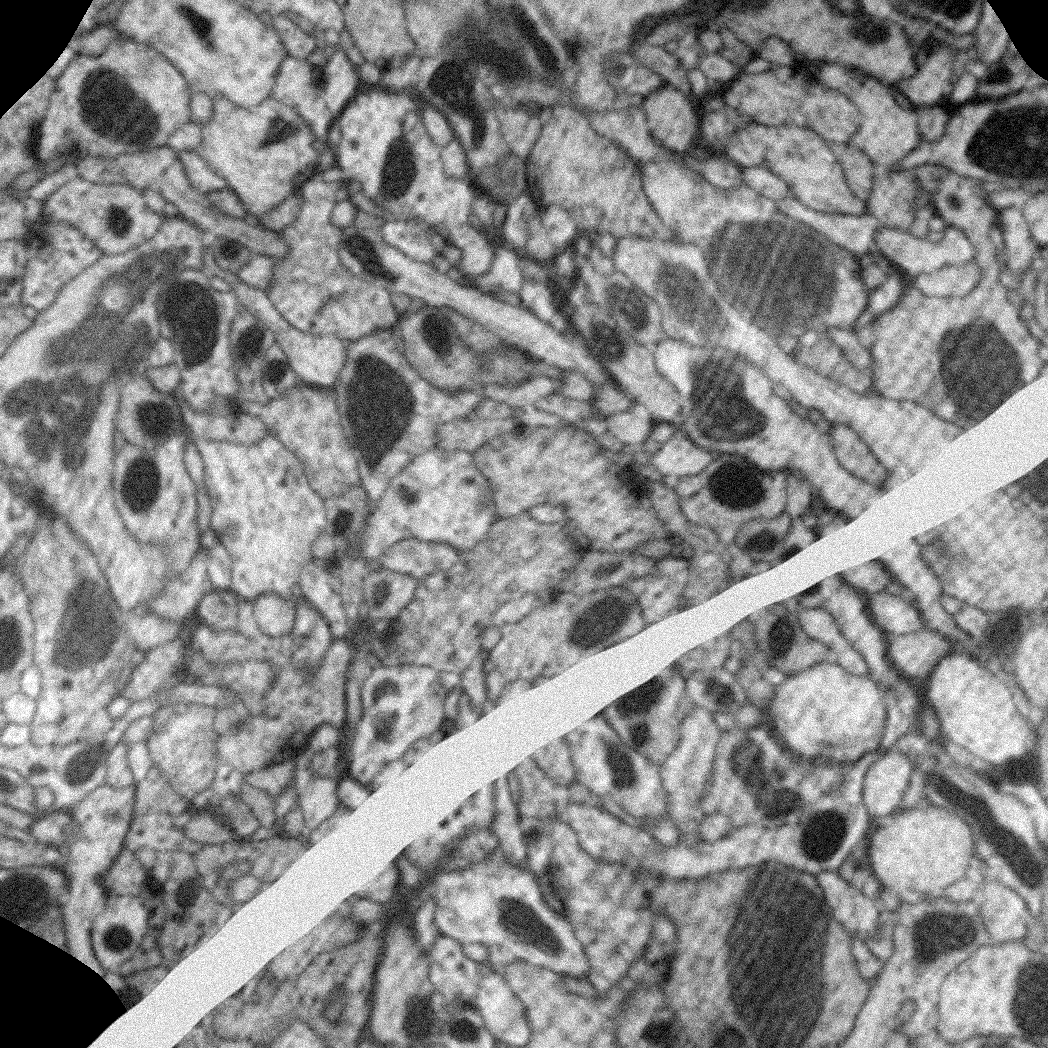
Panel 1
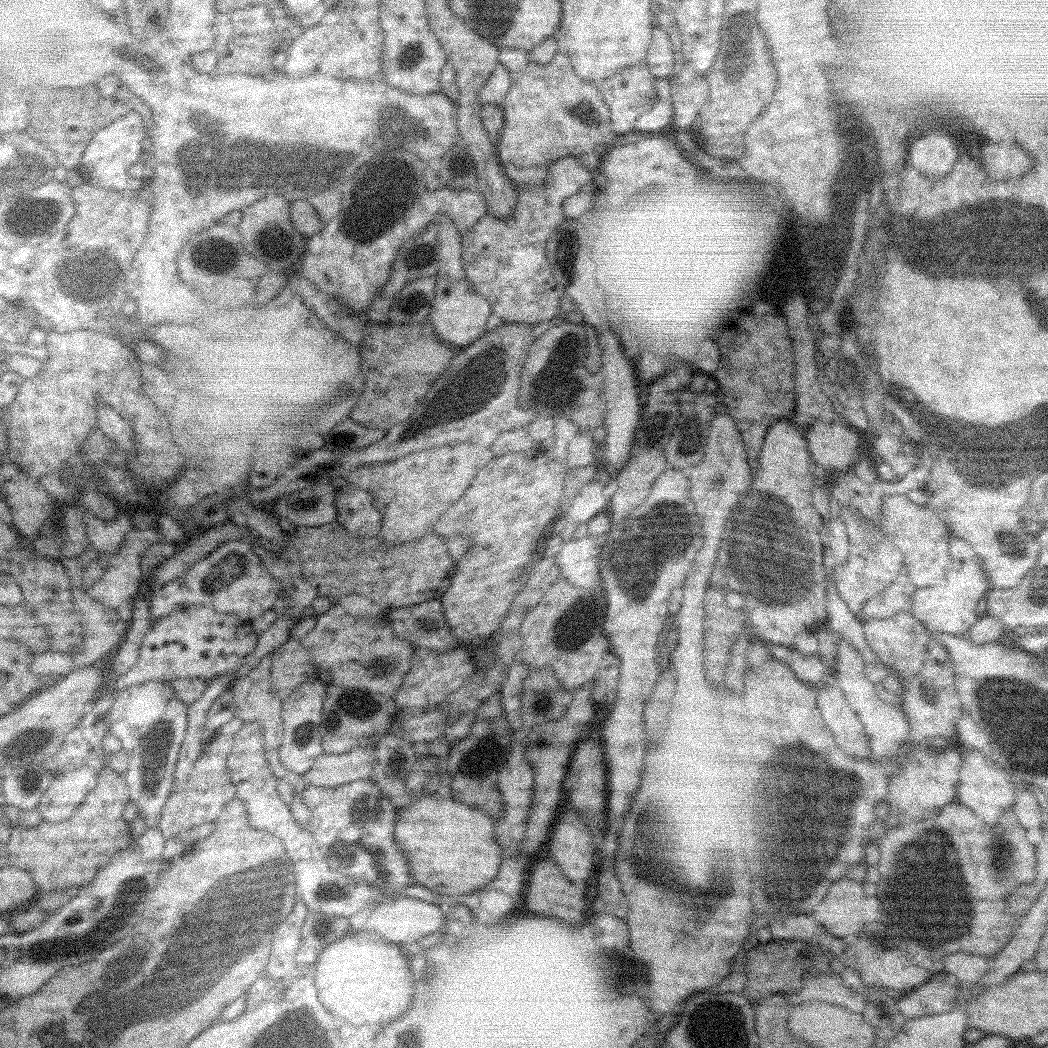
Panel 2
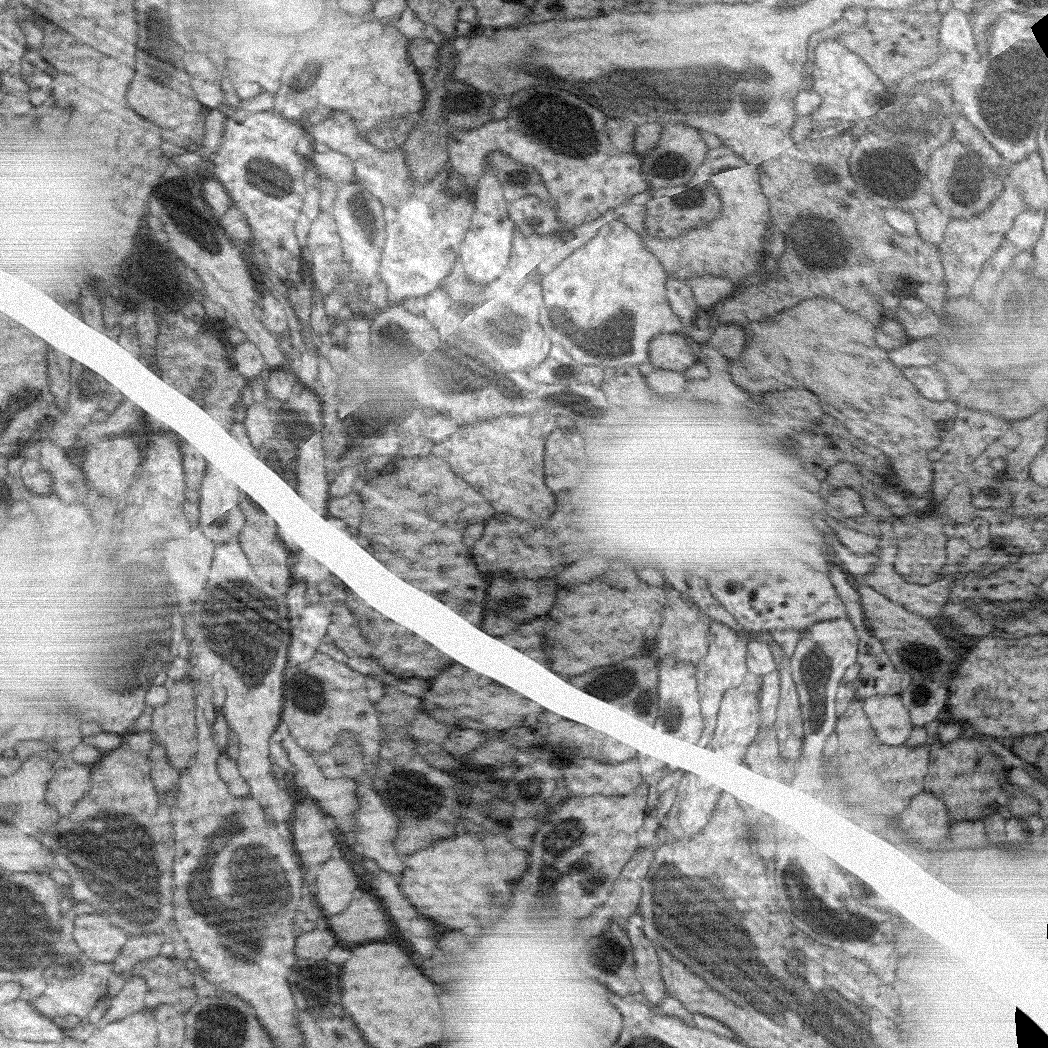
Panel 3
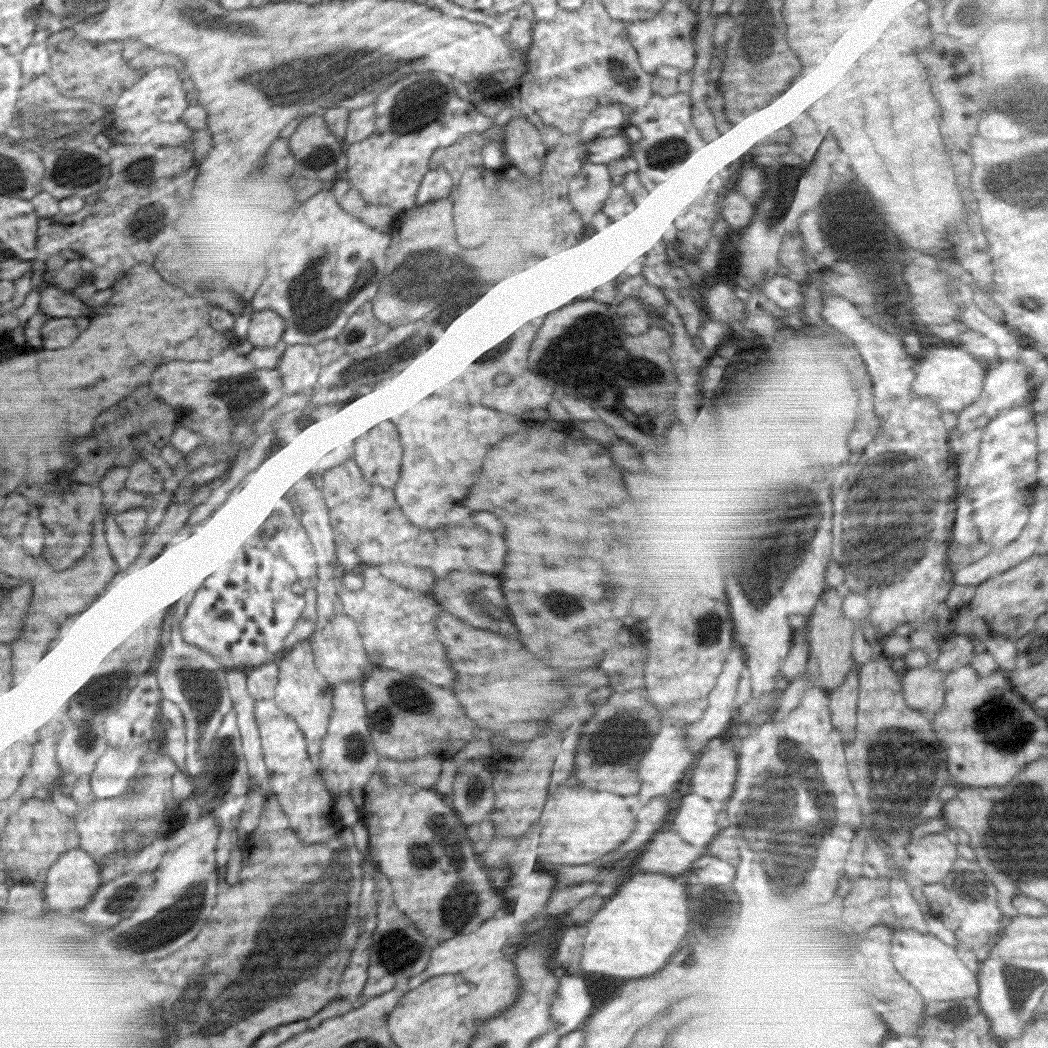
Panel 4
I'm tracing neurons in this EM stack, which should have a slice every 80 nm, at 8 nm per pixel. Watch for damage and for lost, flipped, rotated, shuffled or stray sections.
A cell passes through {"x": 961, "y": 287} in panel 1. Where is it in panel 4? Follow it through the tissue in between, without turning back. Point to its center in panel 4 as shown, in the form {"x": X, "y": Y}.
{"x": 926, "y": 690}

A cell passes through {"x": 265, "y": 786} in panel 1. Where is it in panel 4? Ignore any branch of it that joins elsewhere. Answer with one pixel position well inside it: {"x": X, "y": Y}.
{"x": 143, "y": 477}

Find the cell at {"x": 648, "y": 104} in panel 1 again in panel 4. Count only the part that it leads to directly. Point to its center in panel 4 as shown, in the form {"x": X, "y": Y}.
{"x": 954, "y": 377}

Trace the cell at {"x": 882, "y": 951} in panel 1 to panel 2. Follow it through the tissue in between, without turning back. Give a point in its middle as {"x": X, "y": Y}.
{"x": 262, "y": 990}

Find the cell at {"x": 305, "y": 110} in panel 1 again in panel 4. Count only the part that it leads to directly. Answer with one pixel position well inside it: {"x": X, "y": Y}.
{"x": 669, "y": 38}

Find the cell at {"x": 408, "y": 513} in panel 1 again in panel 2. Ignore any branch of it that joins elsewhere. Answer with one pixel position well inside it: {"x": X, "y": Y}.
{"x": 423, "y": 486}

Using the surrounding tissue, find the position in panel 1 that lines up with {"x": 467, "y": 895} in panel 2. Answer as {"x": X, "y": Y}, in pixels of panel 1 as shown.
{"x": 891, "y": 723}

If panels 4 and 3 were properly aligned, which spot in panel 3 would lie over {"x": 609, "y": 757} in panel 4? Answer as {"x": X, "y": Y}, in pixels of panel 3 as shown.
{"x": 418, "y": 813}

